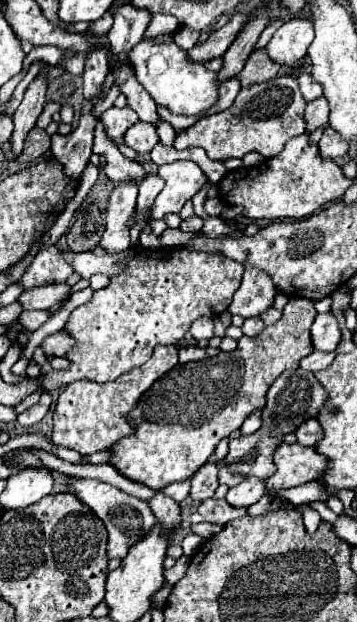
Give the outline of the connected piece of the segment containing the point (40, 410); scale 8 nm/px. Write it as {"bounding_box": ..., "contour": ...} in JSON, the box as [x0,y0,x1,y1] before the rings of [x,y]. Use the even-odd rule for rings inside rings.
{"bounding_box":[17,393,51,427],"contour":[[[43,393],[41,399],[39,399],[31,409],[27,409],[25,413],[21,413],[21,415],[17,417],[17,421],[19,421],[21,425],[25,425],[25,427],[31,427],[31,425],[39,423],[39,421],[45,417],[45,413],[49,411],[49,405],[51,405],[51,395],[49,395],[49,393]]]}

